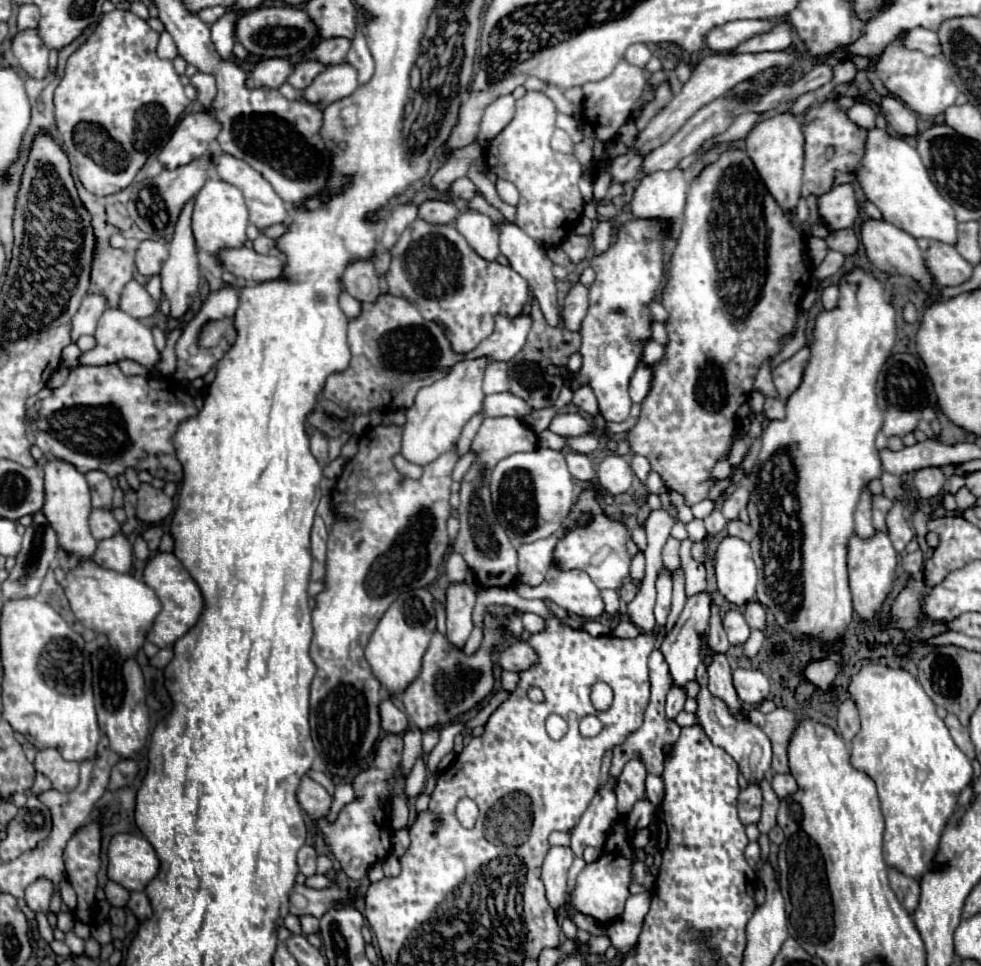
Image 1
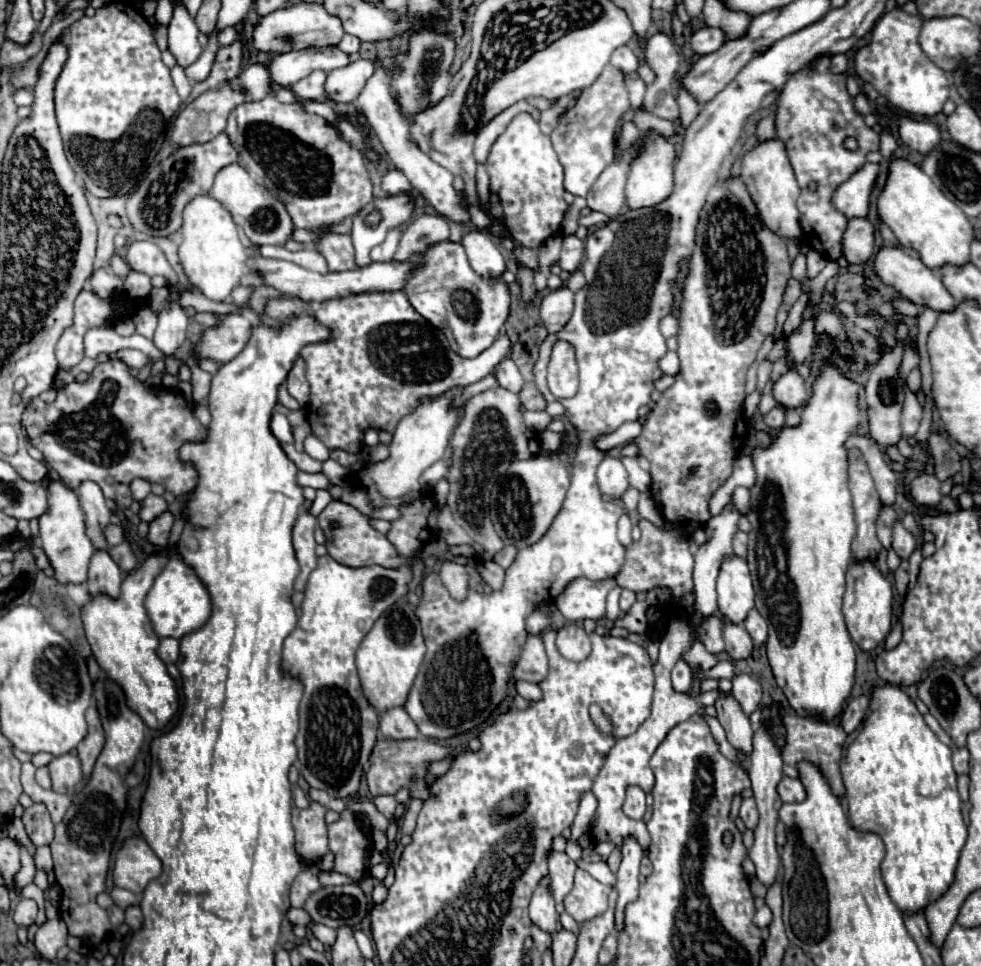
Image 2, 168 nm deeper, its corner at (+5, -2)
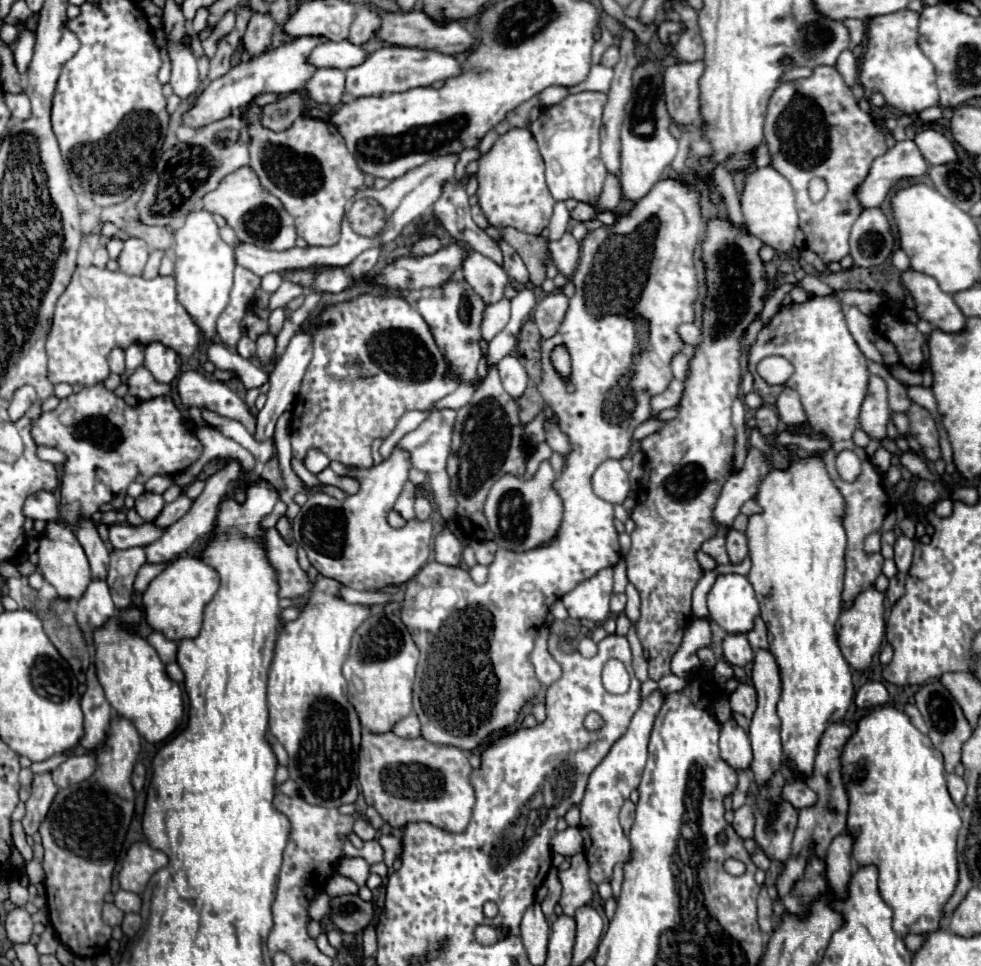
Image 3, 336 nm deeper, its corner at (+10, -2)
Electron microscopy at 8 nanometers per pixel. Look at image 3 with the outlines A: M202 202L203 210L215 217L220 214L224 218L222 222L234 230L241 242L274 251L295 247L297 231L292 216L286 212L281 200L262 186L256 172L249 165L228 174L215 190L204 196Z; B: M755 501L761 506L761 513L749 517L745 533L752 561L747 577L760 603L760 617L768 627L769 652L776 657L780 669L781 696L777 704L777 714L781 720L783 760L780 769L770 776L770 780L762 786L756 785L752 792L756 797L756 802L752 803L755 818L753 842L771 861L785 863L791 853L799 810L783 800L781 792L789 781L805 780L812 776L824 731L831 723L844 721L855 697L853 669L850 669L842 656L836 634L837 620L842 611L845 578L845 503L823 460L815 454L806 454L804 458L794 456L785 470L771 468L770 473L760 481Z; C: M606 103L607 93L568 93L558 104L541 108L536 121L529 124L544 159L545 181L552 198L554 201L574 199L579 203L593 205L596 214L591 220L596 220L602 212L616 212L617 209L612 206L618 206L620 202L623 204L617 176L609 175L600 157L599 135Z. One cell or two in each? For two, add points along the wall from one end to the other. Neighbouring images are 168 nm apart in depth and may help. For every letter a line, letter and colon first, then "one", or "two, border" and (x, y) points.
A: one
B: one
C: two, border (608, 174), (603, 181), (602, 189), (595, 205)

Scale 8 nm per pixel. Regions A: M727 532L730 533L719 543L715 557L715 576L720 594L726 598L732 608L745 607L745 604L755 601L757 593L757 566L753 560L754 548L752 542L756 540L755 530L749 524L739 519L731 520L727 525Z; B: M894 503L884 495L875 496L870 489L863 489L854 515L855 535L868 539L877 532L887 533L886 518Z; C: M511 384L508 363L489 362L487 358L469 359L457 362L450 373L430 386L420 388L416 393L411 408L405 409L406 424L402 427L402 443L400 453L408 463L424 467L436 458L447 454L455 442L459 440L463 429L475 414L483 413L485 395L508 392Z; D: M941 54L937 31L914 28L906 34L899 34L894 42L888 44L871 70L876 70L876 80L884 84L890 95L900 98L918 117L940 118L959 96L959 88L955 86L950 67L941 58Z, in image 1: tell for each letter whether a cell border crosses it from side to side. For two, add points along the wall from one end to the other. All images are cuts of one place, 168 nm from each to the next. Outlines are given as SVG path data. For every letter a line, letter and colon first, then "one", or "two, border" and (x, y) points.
A: two, border (728, 535), (734, 535), (751, 543)
B: two, border (874, 495), (871, 501), (872, 525), (877, 531)
C: two, border (489, 362), (485, 366), (482, 376), (482, 388), (485, 394)
D: two, border (904, 34), (902, 41), (909, 48), (922, 51), (926, 55), (940, 57)

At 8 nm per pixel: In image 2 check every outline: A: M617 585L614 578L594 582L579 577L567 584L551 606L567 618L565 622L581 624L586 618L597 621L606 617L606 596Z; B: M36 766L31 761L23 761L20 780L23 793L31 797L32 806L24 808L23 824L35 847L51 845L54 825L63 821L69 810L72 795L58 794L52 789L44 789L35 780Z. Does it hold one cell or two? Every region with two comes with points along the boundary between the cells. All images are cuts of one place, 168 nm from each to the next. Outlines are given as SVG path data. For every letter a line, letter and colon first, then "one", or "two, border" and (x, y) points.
A: one
B: two, border (33, 803), (41, 802), (45, 806), (53, 825)

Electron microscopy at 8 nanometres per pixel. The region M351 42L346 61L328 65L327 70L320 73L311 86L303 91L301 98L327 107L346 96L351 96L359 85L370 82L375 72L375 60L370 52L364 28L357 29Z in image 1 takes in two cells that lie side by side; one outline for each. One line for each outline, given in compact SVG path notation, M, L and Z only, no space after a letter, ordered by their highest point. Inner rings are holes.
M362 27L357 29L357 33L351 40L352 46L346 61L358 70L359 85L366 85L373 78L375 72L375 60L370 52L365 30Z
M350 63L328 65L327 70L320 73L311 86L303 91L301 98L327 107L346 96L351 96L358 86L358 70Z

